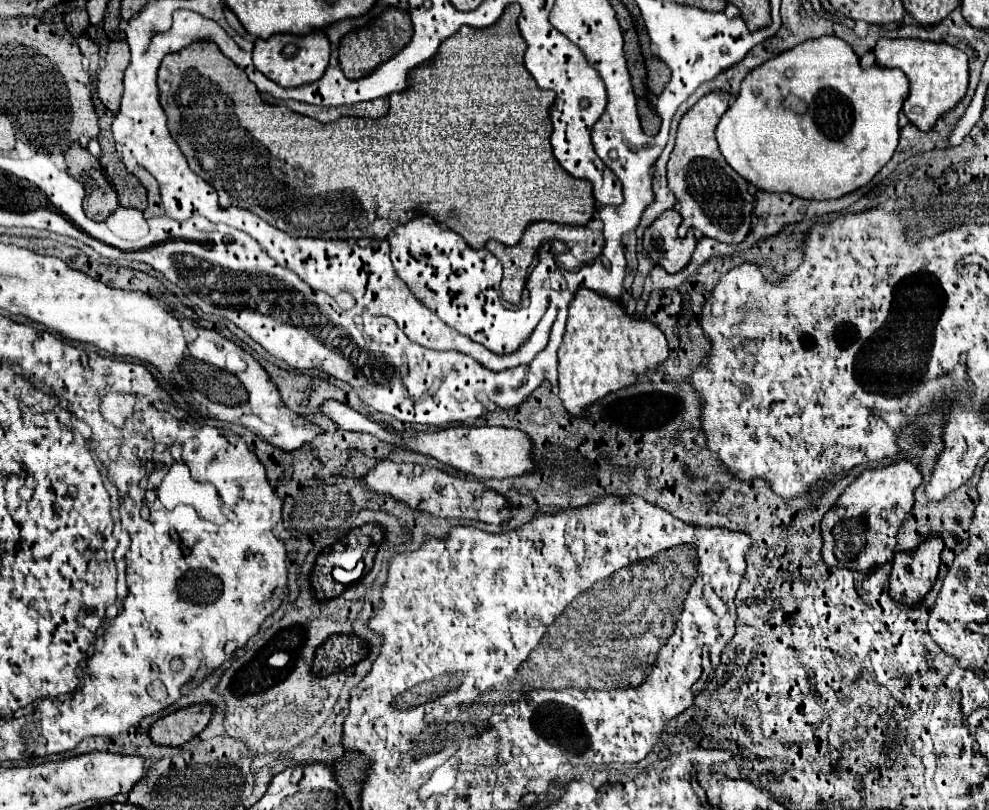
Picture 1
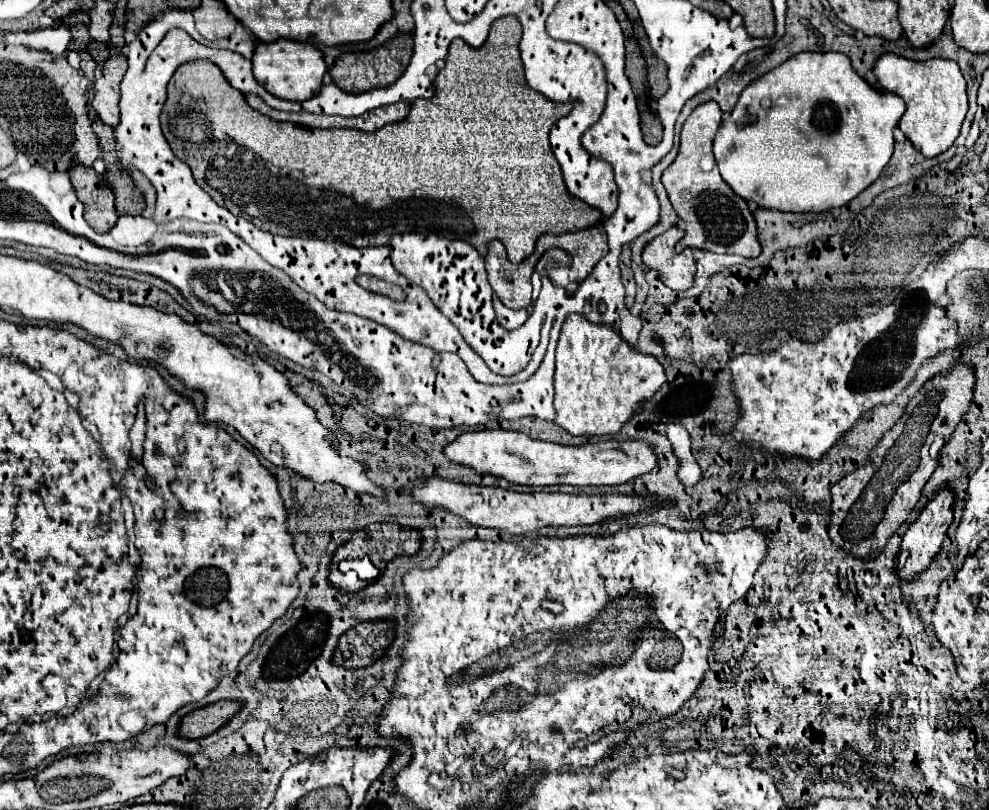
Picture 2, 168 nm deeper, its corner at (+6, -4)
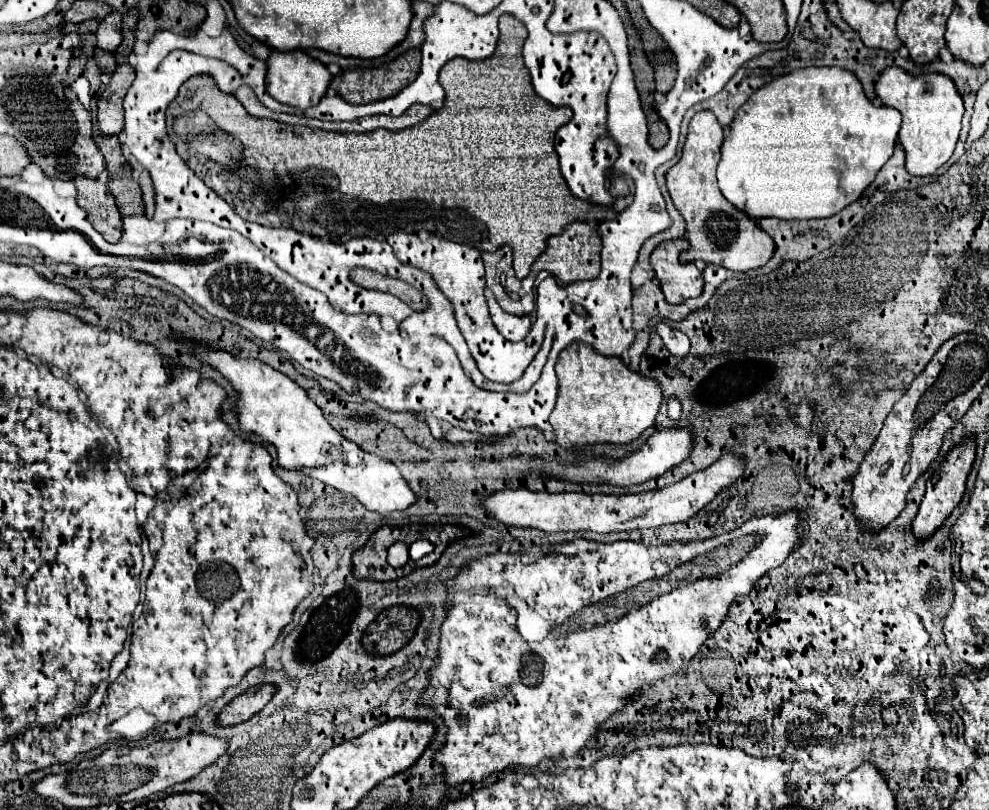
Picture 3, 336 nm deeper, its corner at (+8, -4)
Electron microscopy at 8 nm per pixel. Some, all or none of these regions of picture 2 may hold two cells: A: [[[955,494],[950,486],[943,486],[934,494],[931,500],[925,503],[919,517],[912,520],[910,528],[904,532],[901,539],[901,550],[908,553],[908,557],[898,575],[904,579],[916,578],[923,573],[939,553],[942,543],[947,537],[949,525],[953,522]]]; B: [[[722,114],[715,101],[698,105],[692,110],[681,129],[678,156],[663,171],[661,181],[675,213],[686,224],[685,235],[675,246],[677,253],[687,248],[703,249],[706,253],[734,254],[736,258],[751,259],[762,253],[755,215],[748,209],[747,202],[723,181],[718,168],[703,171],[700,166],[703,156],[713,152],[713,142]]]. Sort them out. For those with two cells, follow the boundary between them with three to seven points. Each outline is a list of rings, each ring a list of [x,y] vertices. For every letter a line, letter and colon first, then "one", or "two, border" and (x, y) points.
A: one
B: one

